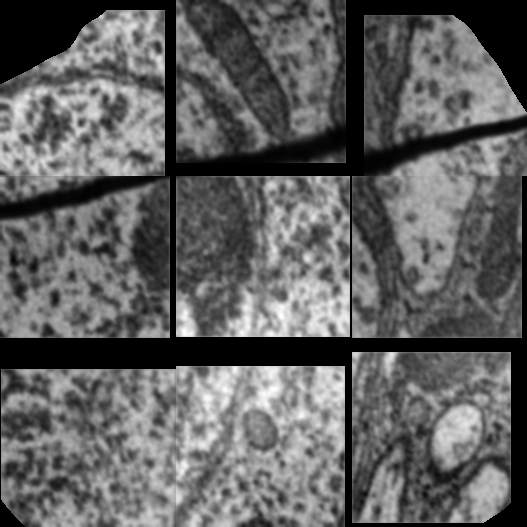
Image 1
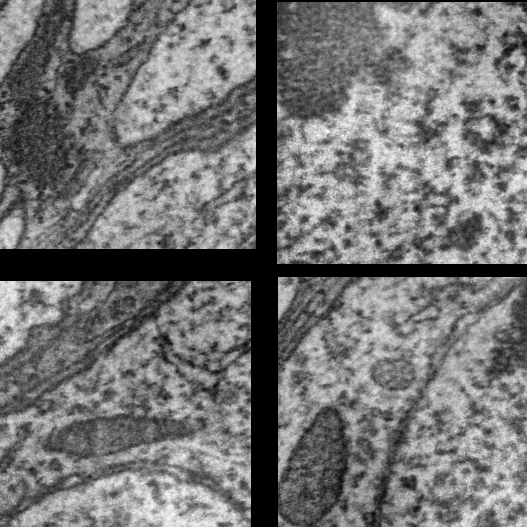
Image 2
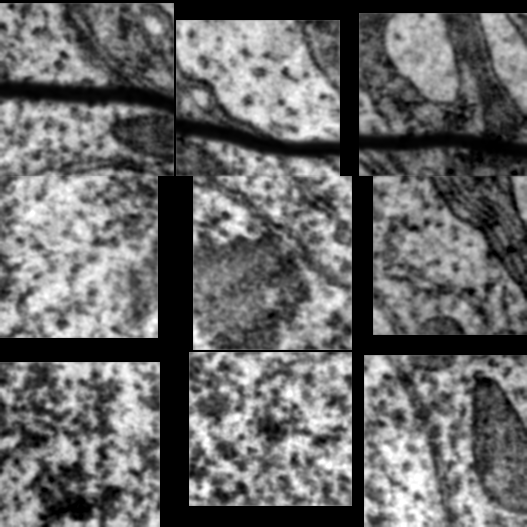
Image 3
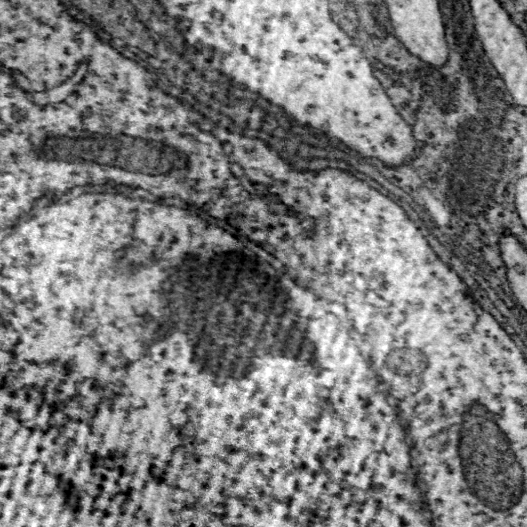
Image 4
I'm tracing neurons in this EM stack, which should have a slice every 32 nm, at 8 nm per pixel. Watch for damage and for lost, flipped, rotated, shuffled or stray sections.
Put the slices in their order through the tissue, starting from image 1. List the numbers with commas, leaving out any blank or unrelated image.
1, 4, 2, 3

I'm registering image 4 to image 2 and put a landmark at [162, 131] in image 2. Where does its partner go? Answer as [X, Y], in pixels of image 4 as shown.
[356, 146]

